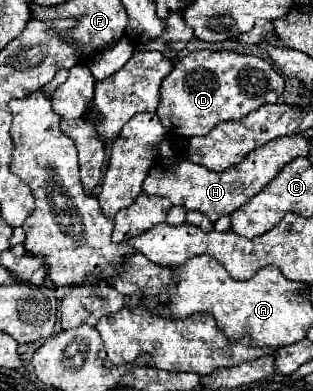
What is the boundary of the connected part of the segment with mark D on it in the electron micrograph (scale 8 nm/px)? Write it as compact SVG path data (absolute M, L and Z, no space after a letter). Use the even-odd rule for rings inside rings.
M191 52L175 62L171 74L161 84L161 102L157 116L167 134L191 138L209 134L217 124L241 120L263 104L277 102L283 94L283 76L265 60L237 52Z

